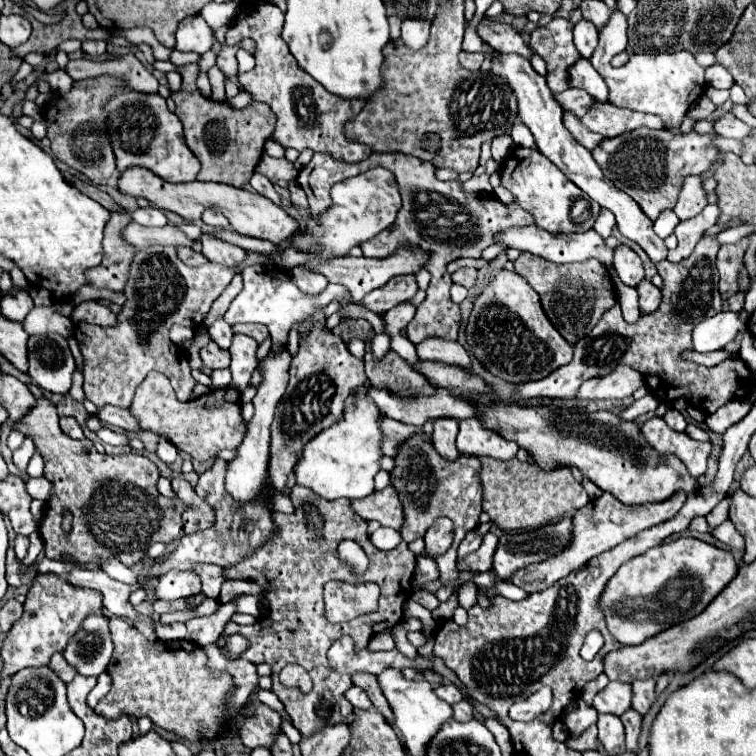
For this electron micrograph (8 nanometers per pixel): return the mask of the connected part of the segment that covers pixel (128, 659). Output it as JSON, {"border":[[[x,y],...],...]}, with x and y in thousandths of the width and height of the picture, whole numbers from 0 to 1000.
{"border":[[[160,816],[147,819],[147,843],[152,851],[152,861],[147,869],[147,877],[142,882],[142,890],[149,898],[147,914],[128,930],[128,935],[123,938],[128,946],[139,948],[139,951],[157,951],[163,946],[168,948],[197,948],[202,954],[202,959],[231,970],[239,978],[247,978],[253,983],[266,983],[269,978],[284,980],[290,978],[300,959],[303,959],[303,938],[300,938],[300,925],[311,909],[308,896],[300,888],[279,888],[274,882],[274,866],[271,861],[253,851],[253,848],[229,848],[229,851],[216,851],[216,848],[205,848],[200,851],[187,835],[181,835],[173,824],[163,821]]]}

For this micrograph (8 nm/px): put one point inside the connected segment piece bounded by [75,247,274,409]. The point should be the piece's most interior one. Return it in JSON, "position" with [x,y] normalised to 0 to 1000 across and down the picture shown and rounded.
{"position":[214,385]}

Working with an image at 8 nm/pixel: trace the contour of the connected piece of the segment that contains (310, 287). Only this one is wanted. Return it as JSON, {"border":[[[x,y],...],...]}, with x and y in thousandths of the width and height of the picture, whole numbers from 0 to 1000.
{"border":[[[399,351],[392,352],[385,356],[385,369],[390,369],[390,377],[411,390],[425,388],[433,380],[433,369],[427,369],[427,364],[411,361],[406,358]]]}

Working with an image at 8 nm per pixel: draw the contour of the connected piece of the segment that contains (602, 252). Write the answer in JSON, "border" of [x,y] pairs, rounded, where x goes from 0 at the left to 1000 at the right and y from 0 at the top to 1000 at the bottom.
{"border":[[[702,298],[702,300],[689,300],[681,306],[665,306],[665,311],[660,311],[657,321],[668,321],[671,327],[713,337],[731,348],[763,348],[763,345],[774,345],[774,343],[790,343],[803,356],[811,351],[811,329],[806,329],[800,324],[798,313],[790,311],[787,306],[776,306],[776,308],[766,308],[766,311],[729,311],[729,308]]]}

